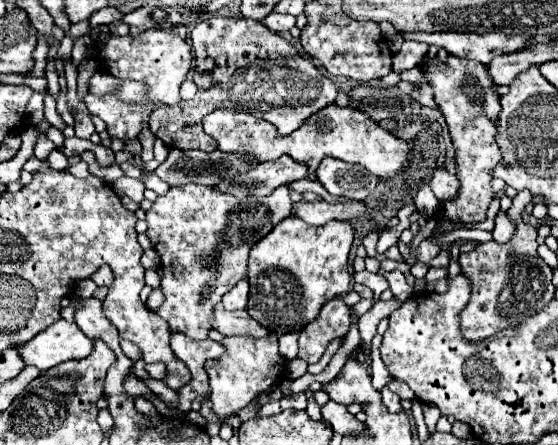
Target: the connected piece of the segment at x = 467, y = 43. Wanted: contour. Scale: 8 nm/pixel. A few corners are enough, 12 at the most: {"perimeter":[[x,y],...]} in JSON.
{"perimeter":[[400,32],[450,56],[488,64],[530,36],[502,32]]}

